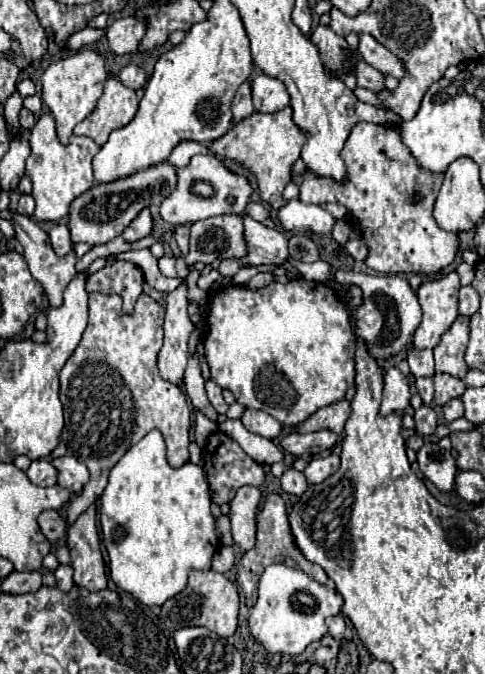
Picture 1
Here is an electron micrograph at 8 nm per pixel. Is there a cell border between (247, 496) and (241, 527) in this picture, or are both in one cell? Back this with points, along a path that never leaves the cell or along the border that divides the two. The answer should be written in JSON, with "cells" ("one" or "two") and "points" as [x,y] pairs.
{"cells":"one","points":[[249,513]]}

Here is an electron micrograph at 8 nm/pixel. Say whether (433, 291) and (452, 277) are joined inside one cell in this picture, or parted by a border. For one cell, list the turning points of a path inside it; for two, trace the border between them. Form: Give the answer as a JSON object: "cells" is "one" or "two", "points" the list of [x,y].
{"cells":"one","points":[[444,283]]}

